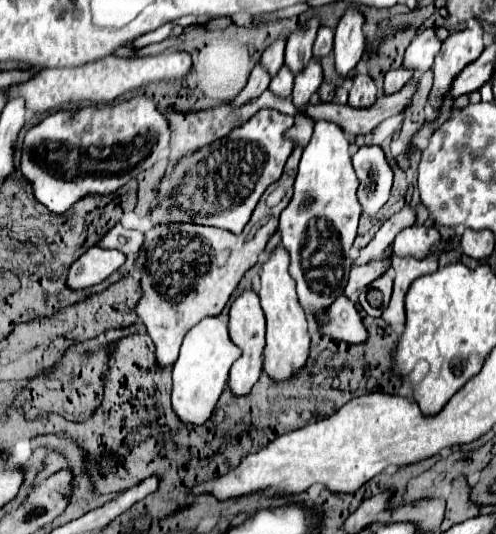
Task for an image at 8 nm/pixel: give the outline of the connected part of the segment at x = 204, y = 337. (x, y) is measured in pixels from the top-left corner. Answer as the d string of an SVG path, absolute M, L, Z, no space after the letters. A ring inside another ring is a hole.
M210 315L194 325L182 343L180 357L174 363L174 389L172 389L172 407L184 423L202 425L214 411L214 405L224 391L230 365L238 359L240 349L234 345L228 333L228 321L222 315Z

